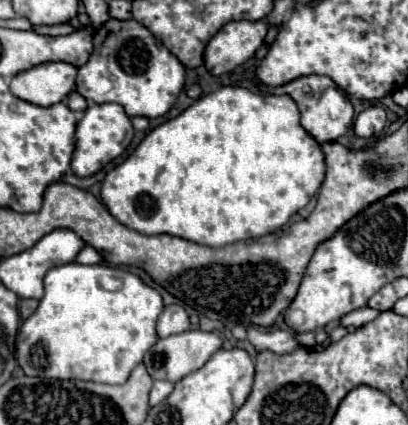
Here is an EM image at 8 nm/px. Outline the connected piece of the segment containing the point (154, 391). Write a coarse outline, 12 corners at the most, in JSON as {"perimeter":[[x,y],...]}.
{"perimeter":[[154,381],[148,405],[158,405],[170,395],[172,383]]}

